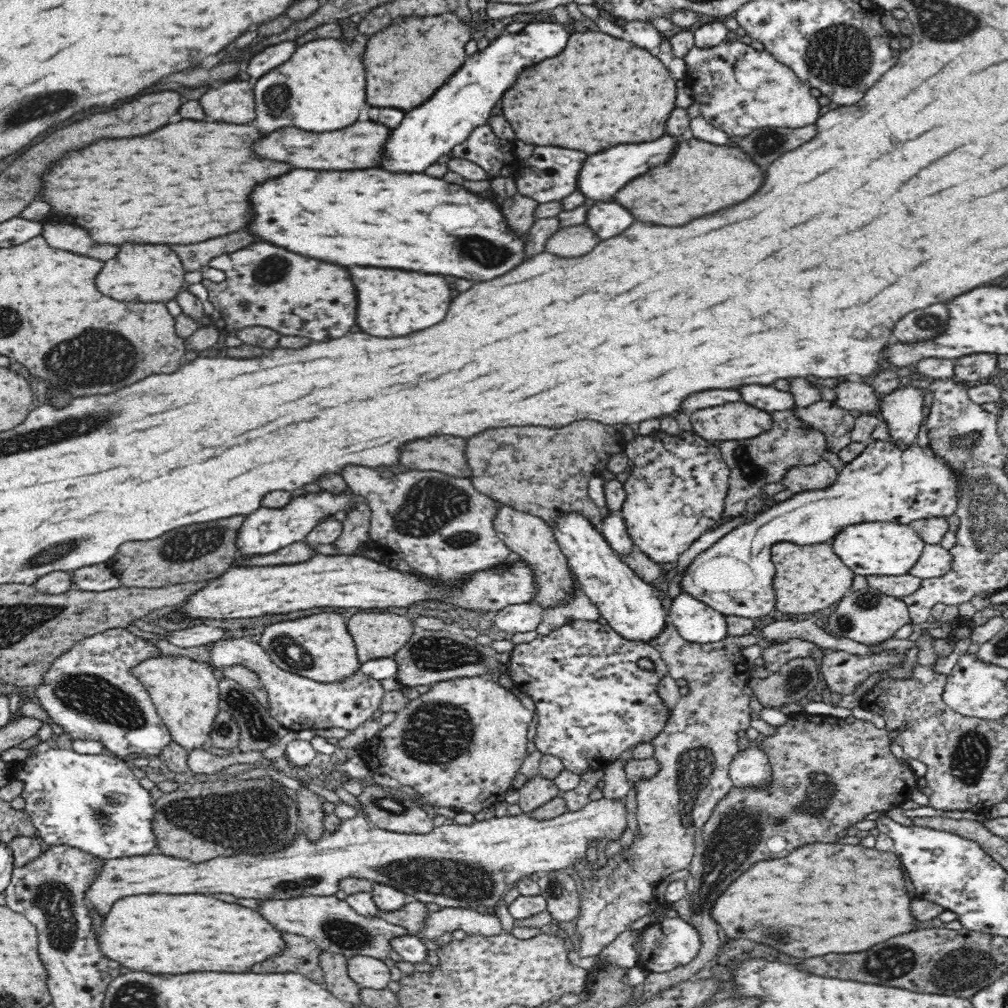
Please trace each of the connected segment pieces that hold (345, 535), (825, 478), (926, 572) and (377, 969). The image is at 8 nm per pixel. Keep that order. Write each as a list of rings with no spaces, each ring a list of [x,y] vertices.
[[[367,503],[357,504],[347,512],[345,519],[341,522],[342,534],[331,544],[336,550],[334,554],[352,554],[363,547],[369,535],[370,519],[371,510]]]
[[[820,460],[810,466],[796,466],[788,470],[782,485],[795,493],[826,490],[838,480],[839,471],[840,469],[835,469],[827,461]]]
[[[925,544],[918,560],[907,570],[907,573],[921,580],[936,578],[950,570],[950,563],[949,551],[939,545]]]
[[[356,955],[346,959],[347,975],[359,988],[383,989],[390,982],[389,967],[381,959]]]

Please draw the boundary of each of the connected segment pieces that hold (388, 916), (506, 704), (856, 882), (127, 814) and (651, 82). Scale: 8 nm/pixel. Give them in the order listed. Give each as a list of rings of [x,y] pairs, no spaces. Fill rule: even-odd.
[[[422,901],[405,904],[394,912],[381,912],[380,916],[386,922],[405,928],[408,935],[420,934],[426,928],[426,921],[430,918],[428,907]]]
[[[471,676],[455,678],[452,680],[443,680],[429,685],[429,690],[420,694],[418,698],[409,700],[403,709],[396,712],[396,718],[390,724],[383,726],[370,740],[363,743],[363,747],[358,749],[357,753],[360,758],[366,763],[366,767],[373,773],[380,773],[396,779],[401,785],[409,786],[417,790],[423,797],[422,801],[436,807],[452,808],[460,813],[468,812],[476,814],[483,808],[496,806],[504,799],[500,795],[511,787],[511,782],[519,772],[519,768],[528,756],[526,751],[528,726],[532,722],[534,713],[524,707],[524,701],[521,694],[515,690],[507,689],[496,680],[488,678],[487,676]]]
[[[832,842],[806,844],[790,856],[752,864],[714,900],[710,918],[732,940],[746,938],[772,944],[774,948],[780,948],[782,952],[796,958],[812,958],[830,952],[862,952],[882,940],[910,932],[914,926],[912,917],[917,921],[927,921],[942,911],[941,906],[918,899],[917,896],[910,903],[894,852],[884,853],[863,845]]]
[[[30,742],[23,746],[30,753],[26,760],[11,763],[9,783],[20,781],[24,785],[21,797],[26,803],[25,812],[48,845],[68,845],[79,848],[103,860],[132,855],[146,855],[155,847],[150,821],[154,818],[154,804],[150,793],[140,786],[134,768],[128,760],[111,754],[79,754],[68,745],[58,748],[45,742]]]
[[[581,27],[580,32],[577,29],[576,34],[570,34],[566,48],[558,56],[524,68],[516,76],[516,82],[504,92],[502,114],[510,122],[516,138],[538,146],[586,148],[588,154],[594,154],[604,146],[642,144],[662,138],[676,96],[676,79],[671,72],[656,56],[630,42],[584,30],[586,27]],[[586,114],[592,122],[598,122],[594,128],[586,130]],[[624,124],[628,126],[628,132],[624,132]],[[600,134],[602,140],[606,134],[606,144],[580,144],[590,138],[600,138]]]

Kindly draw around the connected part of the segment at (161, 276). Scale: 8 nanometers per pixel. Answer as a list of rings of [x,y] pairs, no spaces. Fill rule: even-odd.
[[[126,244],[120,248],[120,254],[104,262],[102,270],[96,276],[96,288],[100,294],[118,300],[136,304],[162,303],[177,301],[178,294],[183,292],[185,274],[181,261],[175,252],[170,252],[162,244]]]

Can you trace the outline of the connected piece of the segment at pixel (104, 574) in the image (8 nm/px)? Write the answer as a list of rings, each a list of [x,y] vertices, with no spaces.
[[[96,564],[96,566],[85,566],[69,572],[71,588],[83,590],[84,592],[102,592],[110,590],[120,584],[116,574],[106,564]]]

